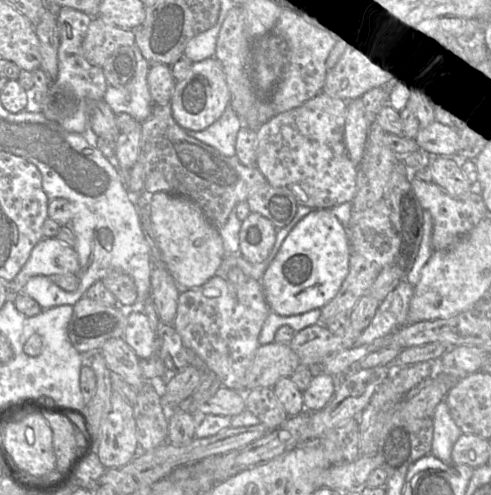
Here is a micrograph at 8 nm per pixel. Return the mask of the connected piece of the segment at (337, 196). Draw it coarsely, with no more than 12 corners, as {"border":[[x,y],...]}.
{"border":[[324,90],[257,130],[256,166],[299,205],[357,194],[350,101]]}

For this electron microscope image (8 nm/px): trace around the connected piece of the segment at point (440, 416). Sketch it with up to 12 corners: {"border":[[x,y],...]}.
{"border":[[445,400],[436,407],[431,454],[453,463],[453,446],[463,432]]}

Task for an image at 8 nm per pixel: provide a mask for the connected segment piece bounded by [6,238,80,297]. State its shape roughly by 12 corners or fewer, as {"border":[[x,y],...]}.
{"border":[[43,238],[17,276],[10,297],[37,275],[78,275],[73,247]]}

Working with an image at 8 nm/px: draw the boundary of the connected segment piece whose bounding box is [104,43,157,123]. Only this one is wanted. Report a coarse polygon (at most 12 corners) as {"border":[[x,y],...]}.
{"border":[[136,43],[134,77],[108,85],[104,100],[116,115],[142,123],[157,104],[147,82],[151,65]]}

